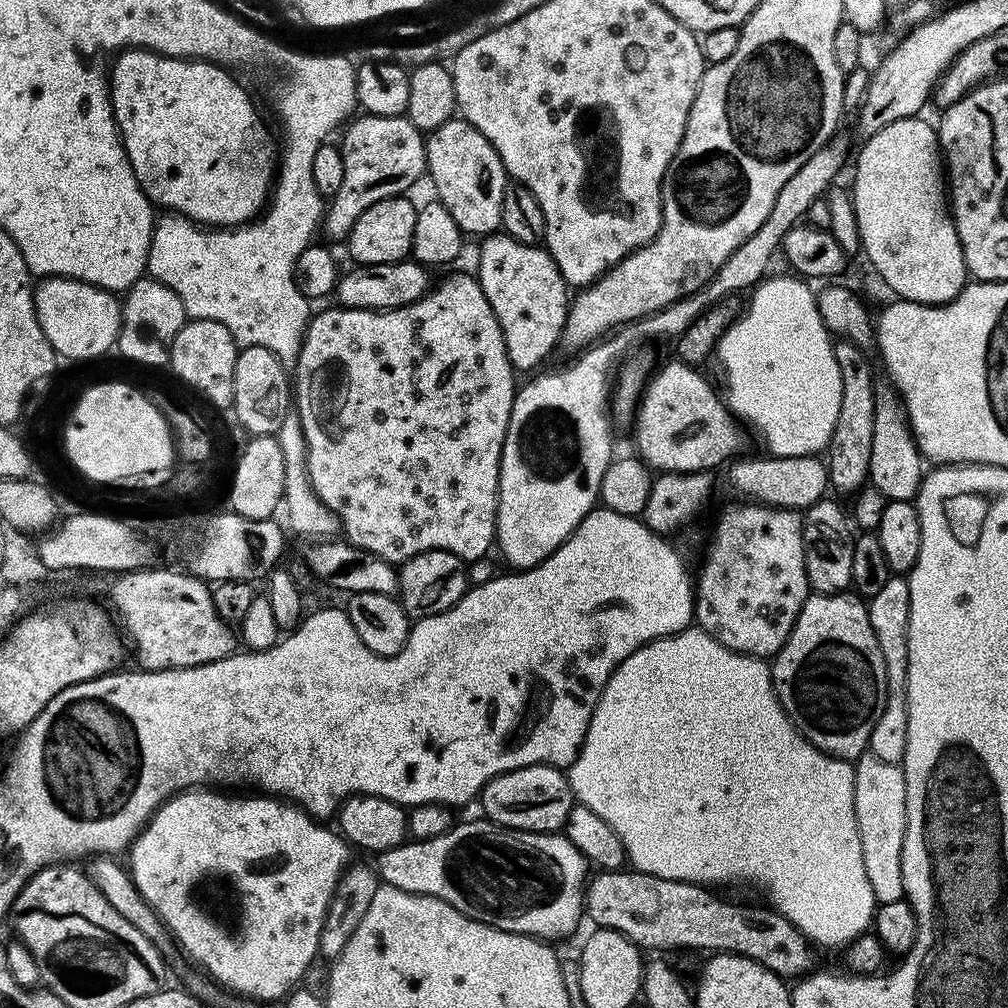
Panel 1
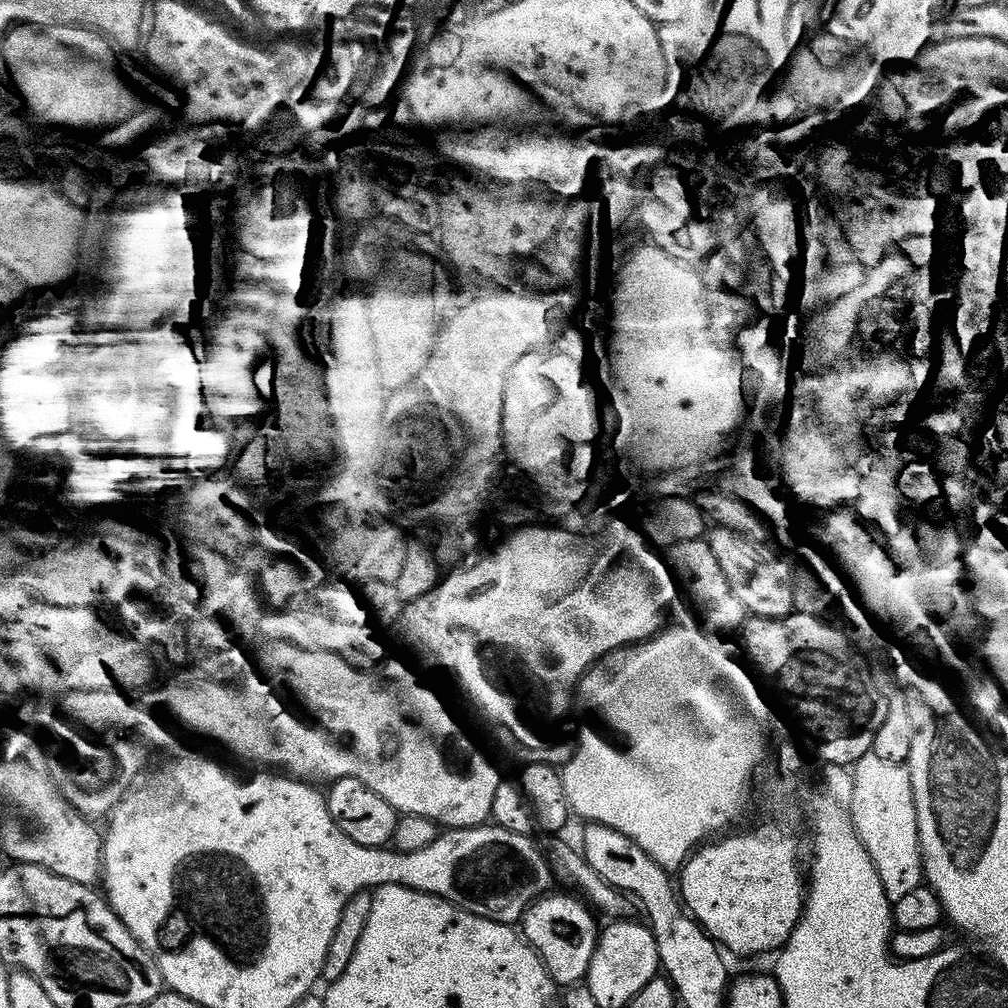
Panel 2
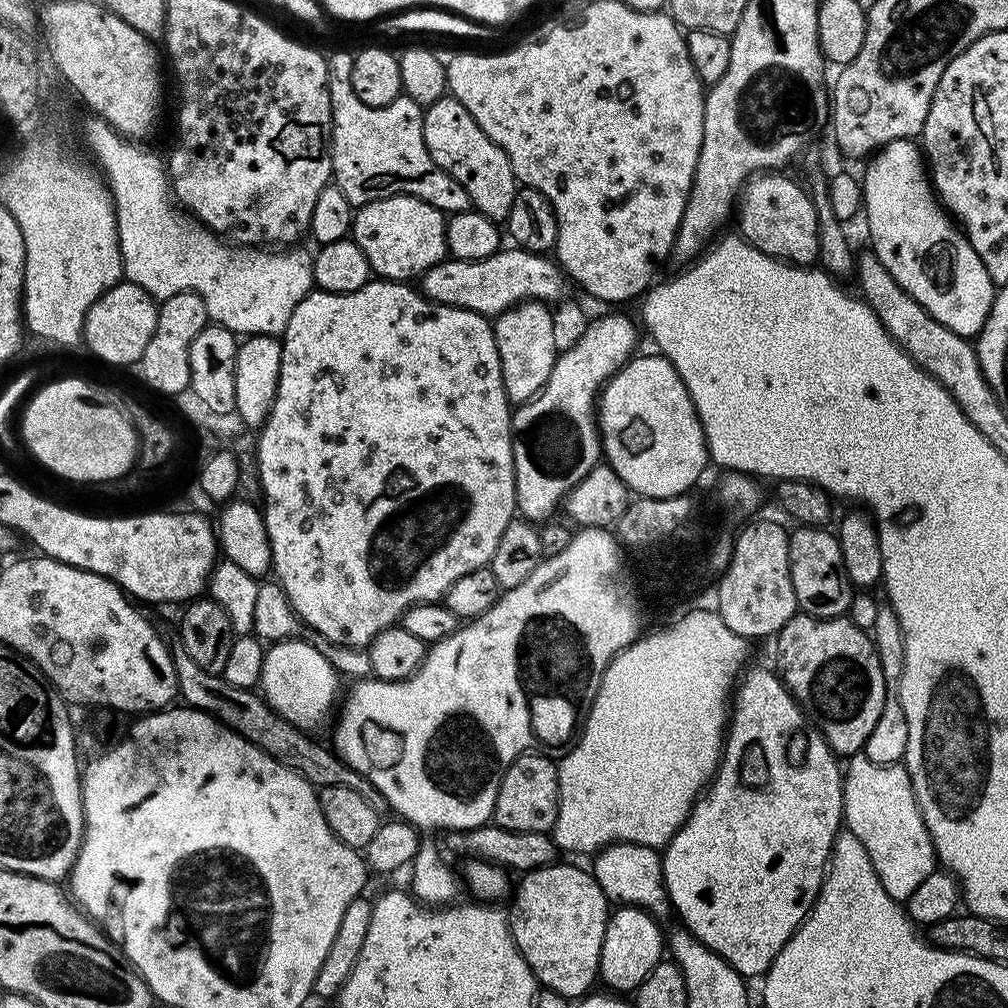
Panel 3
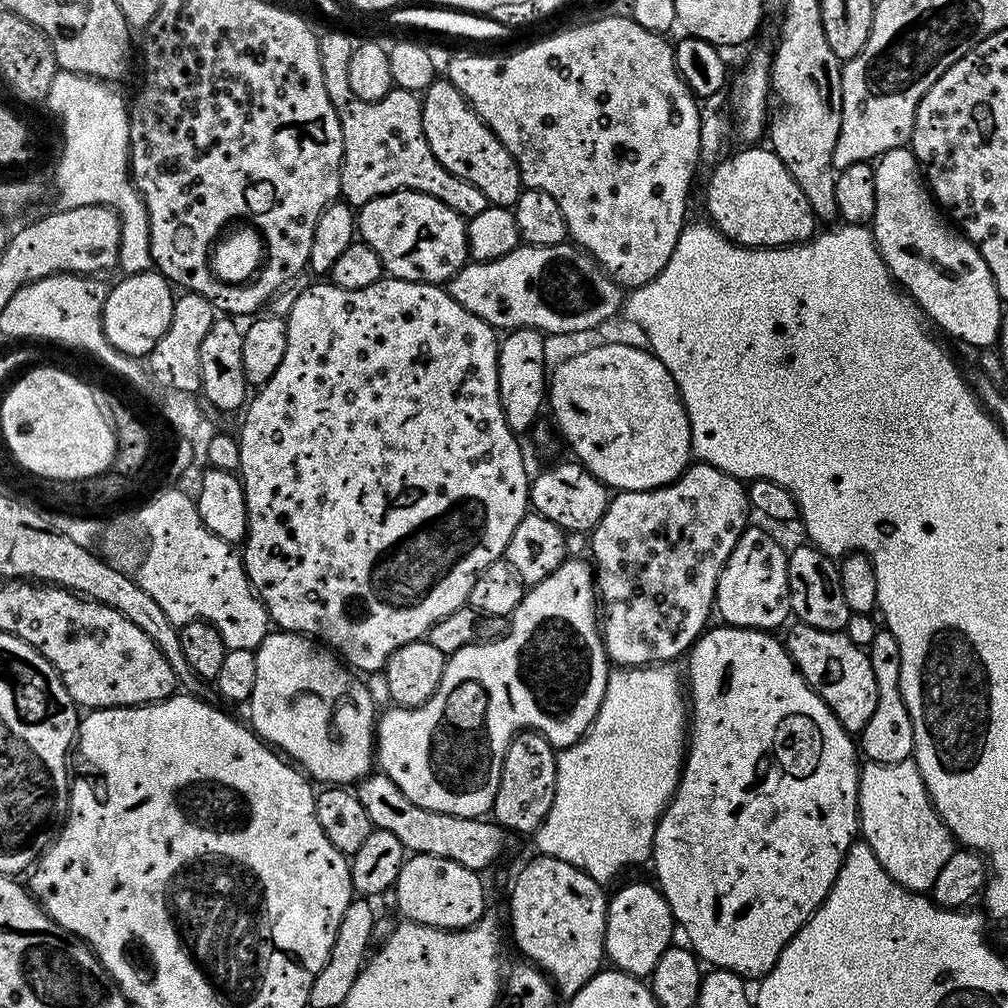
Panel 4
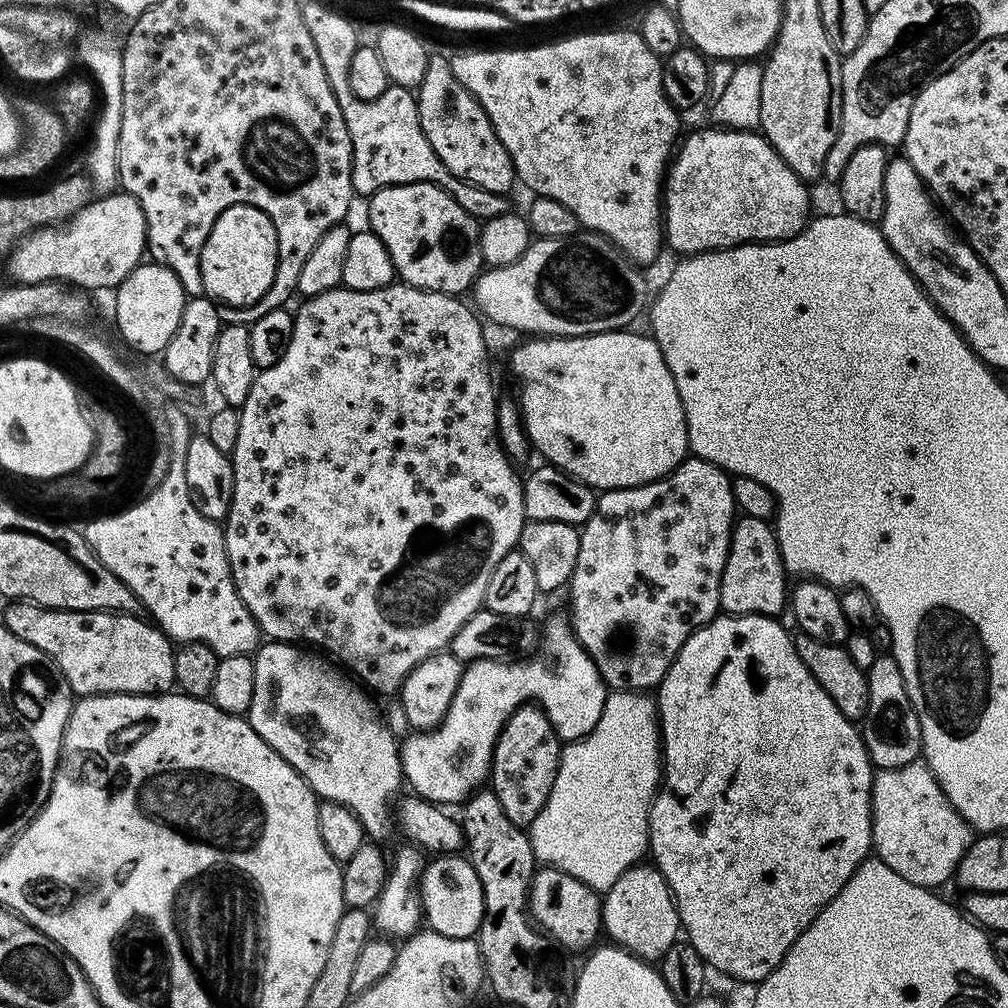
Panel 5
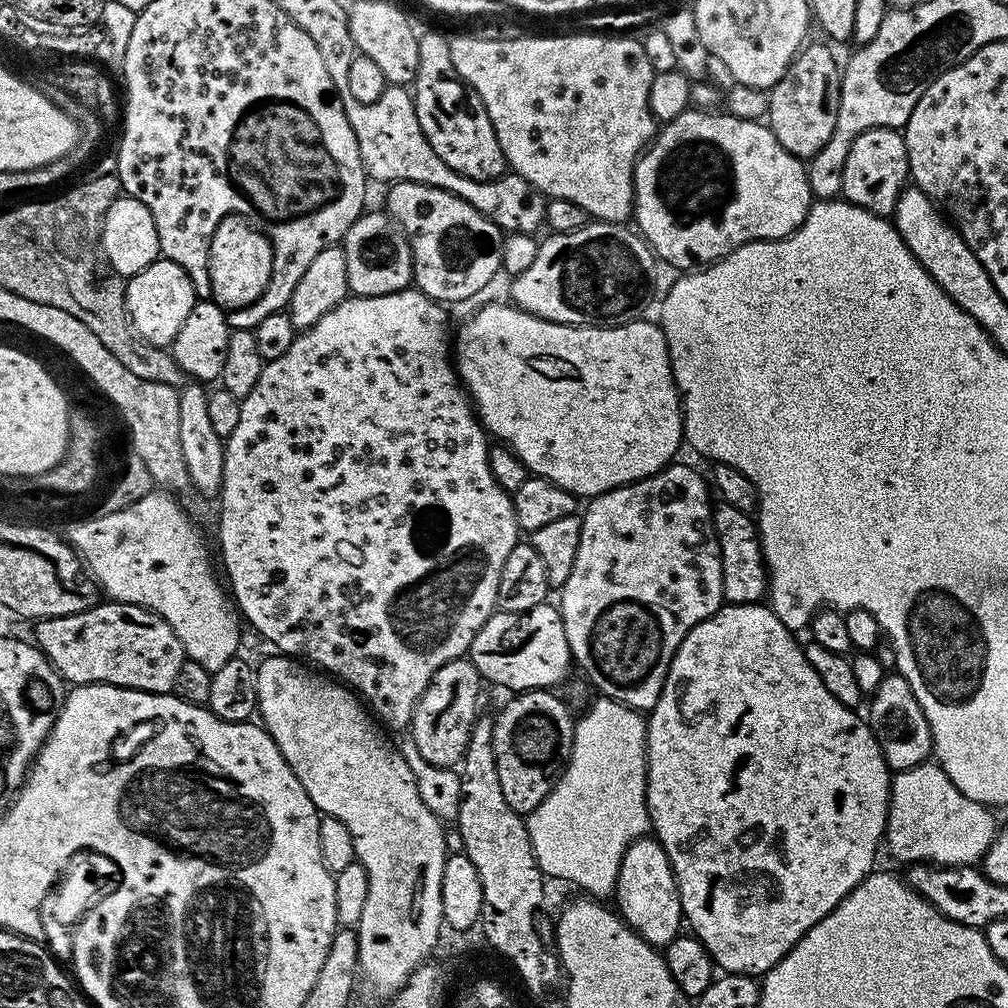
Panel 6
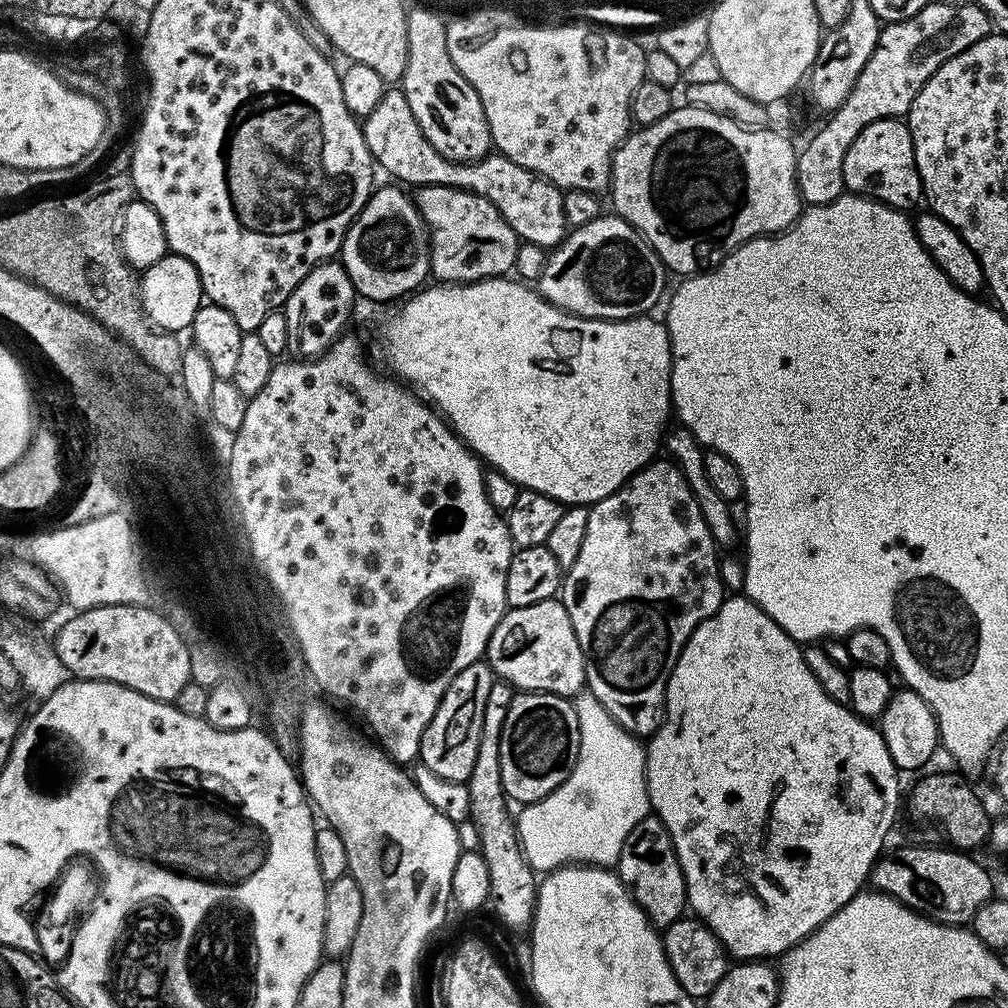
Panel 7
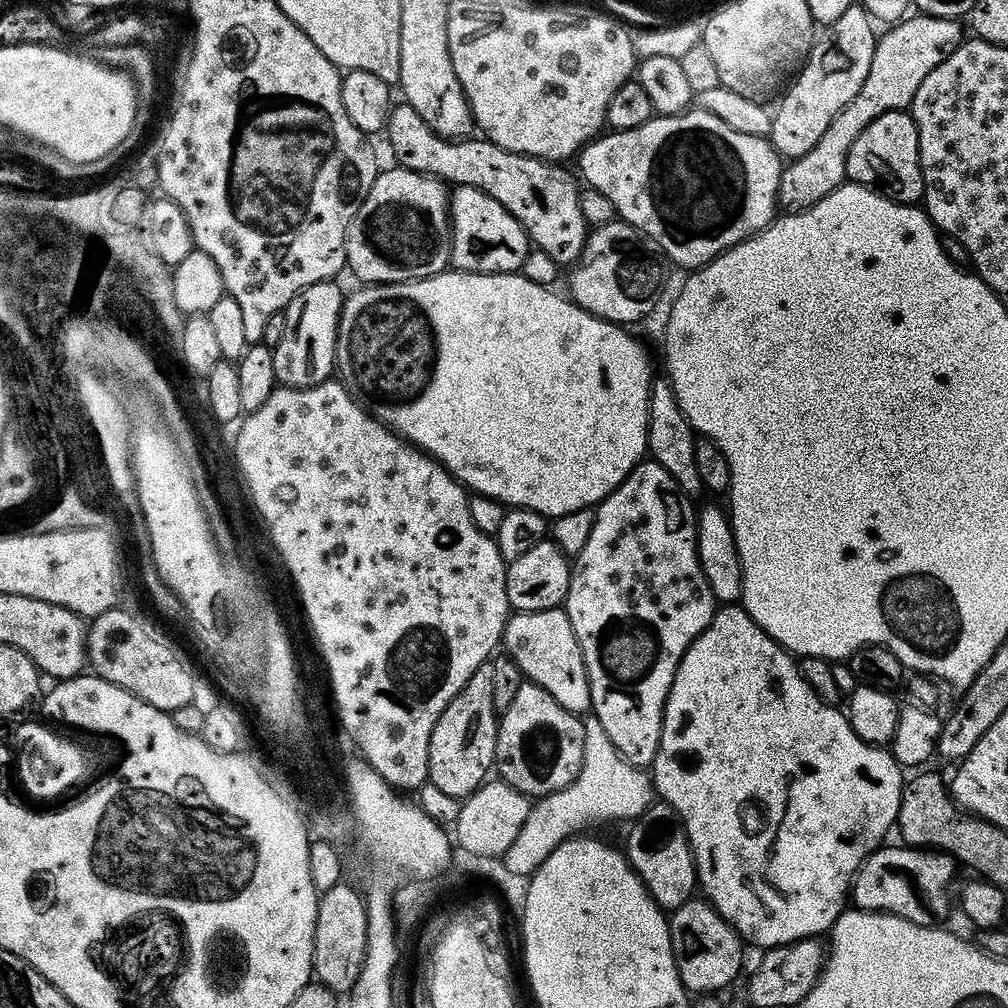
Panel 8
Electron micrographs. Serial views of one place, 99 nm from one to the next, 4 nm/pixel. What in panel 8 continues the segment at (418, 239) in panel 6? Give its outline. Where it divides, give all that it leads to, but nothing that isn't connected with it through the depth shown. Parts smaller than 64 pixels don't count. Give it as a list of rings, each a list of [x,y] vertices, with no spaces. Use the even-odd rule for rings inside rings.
[[[465,184],[453,187],[450,192],[450,226],[450,264],[453,269],[491,276],[516,274],[523,269],[530,251],[526,230],[518,218],[514,218],[502,202],[494,202],[490,194]]]

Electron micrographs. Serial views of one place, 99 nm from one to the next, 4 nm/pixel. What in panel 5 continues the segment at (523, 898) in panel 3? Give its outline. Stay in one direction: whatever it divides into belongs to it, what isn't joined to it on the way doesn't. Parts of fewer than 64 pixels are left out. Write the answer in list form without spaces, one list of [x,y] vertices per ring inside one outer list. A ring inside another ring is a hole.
[[[542,866],[532,876],[531,890],[529,892],[529,915],[545,933],[550,932],[552,934],[551,939],[553,941],[556,939],[562,945],[574,950],[584,947],[584,949],[587,949],[592,946],[590,944],[597,934],[600,934],[603,923],[603,905],[599,893],[593,891],[584,883],[578,882],[572,875],[568,875],[557,868]]]

